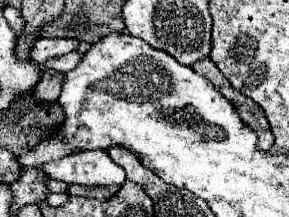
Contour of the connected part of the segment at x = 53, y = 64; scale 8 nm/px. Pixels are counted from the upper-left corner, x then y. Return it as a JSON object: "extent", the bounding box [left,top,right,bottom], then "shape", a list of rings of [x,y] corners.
{"extent":[42,50,84,72],"shape":[[[74,50],[74,52],[70,52],[70,54],[62,56],[62,58],[54,58],[54,60],[46,62],[46,64],[42,64],[42,66],[44,66],[44,68],[52,68],[52,70],[60,70],[60,72],[70,72],[70,70],[74,70],[74,68],[82,62],[82,58],[84,58],[84,54],[78,52],[78,50]]]}

